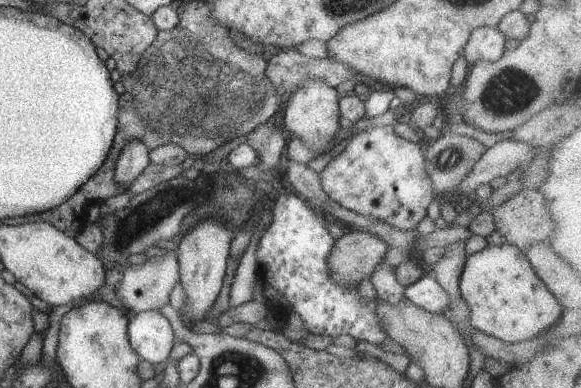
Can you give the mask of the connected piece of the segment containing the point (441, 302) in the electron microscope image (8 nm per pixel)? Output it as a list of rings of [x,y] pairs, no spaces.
[[[420,277],[404,289],[404,298],[428,311],[445,315],[444,310],[451,304],[451,296],[436,279]]]

